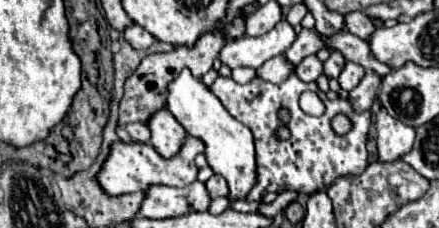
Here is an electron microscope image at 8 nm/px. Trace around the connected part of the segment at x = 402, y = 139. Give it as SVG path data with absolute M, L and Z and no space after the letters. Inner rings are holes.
M384 109L376 115L376 129L378 129L378 161L392 163L412 151L414 143L414 129L400 123L398 119L390 117Z

